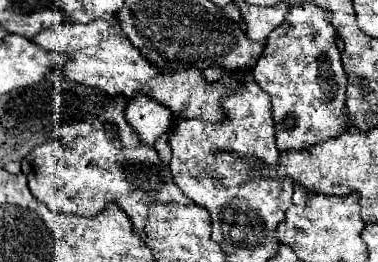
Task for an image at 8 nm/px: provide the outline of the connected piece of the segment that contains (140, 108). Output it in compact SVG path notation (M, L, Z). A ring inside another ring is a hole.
M136 94L130 102L130 106L126 108L126 122L130 126L134 126L134 132L138 134L138 138L148 144L154 146L158 136L168 134L170 130L170 122L172 122L172 112L170 108L162 106L160 102L144 96L144 94Z

